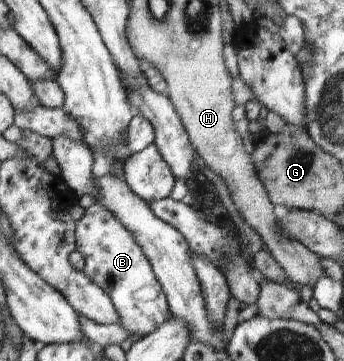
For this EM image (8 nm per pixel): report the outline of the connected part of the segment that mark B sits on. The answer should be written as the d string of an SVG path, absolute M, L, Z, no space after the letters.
M95 202L85 209L78 221L77 236L79 253L86 261L82 271L110 295L121 316L121 327L132 336L142 338L173 316L162 285L157 281L142 247L103 204Z

